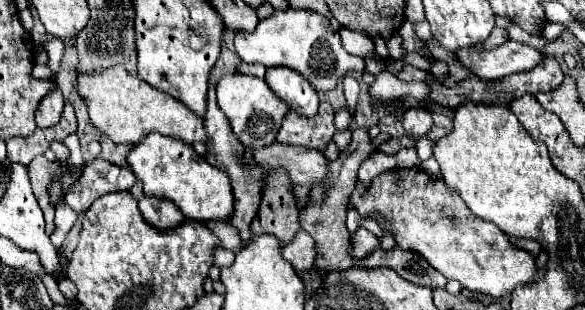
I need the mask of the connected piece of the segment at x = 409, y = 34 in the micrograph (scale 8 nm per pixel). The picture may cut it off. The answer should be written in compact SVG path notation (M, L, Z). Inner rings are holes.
M405 20L405 24L399 28L399 34L403 36L403 48L407 52L419 52L425 56L425 48L423 48L423 40L415 34L413 24L409 20Z

